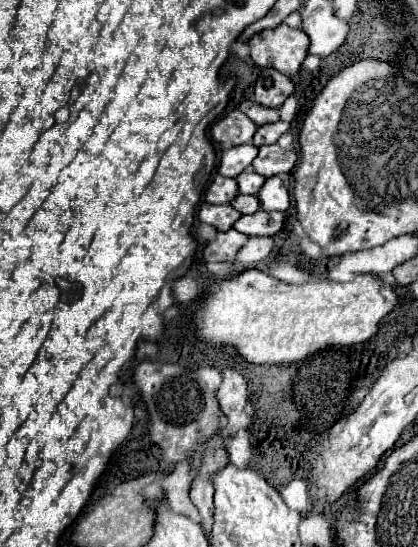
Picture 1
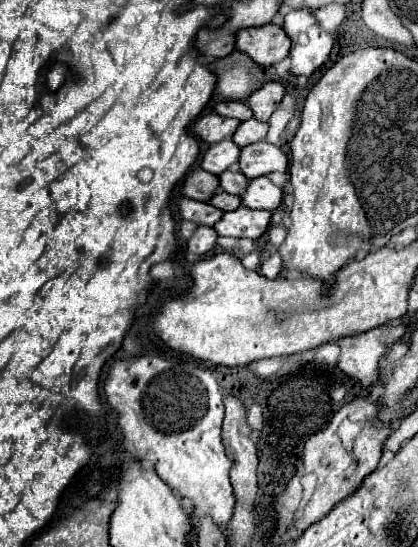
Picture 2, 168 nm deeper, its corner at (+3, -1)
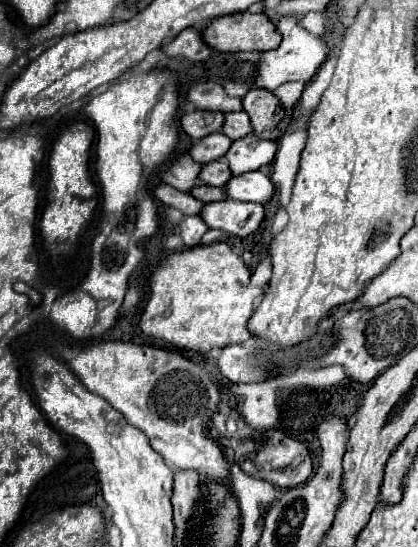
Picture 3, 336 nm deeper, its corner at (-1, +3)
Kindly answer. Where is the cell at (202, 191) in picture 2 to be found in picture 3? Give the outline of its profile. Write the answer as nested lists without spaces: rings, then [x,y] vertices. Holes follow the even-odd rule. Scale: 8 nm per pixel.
[[[183,153],[171,165],[163,167],[159,171],[159,177],[161,177],[161,181],[169,183],[171,187],[187,193],[197,183],[197,171],[201,171],[201,165],[195,163],[187,153]]]

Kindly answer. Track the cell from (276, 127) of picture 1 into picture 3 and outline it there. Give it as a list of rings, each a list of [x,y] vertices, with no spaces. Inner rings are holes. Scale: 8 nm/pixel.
[[[227,111],[223,113],[225,121],[223,121],[223,133],[229,139],[237,139],[237,137],[245,137],[249,135],[253,129],[249,127],[249,117],[245,115],[245,111]]]

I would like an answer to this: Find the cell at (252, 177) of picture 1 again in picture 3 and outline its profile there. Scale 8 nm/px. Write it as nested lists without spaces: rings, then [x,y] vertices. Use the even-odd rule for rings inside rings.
[[[217,159],[213,163],[201,165],[201,173],[197,179],[199,179],[199,183],[211,185],[211,187],[223,187],[225,179],[231,179],[231,171],[229,171],[225,159]]]

